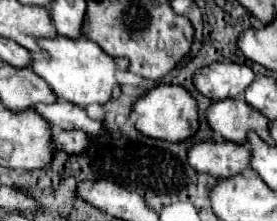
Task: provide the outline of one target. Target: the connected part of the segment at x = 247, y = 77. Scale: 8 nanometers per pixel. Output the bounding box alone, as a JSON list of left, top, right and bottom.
[195,62,255,100]

